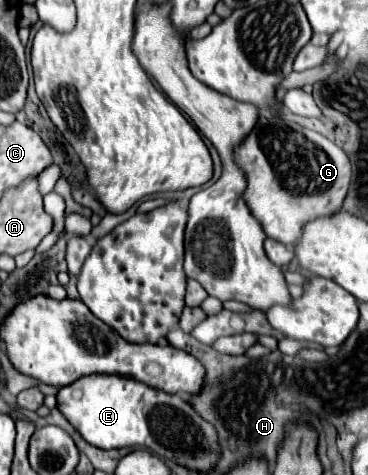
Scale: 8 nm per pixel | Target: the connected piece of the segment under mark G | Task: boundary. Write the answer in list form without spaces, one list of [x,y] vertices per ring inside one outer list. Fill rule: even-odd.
[[[262,114],[254,130],[236,148],[236,164],[240,164],[240,168],[244,168],[246,172],[248,188],[244,198],[256,220],[262,224],[266,236],[292,248],[296,248],[296,244],[300,242],[304,224],[322,216],[332,216],[342,210],[352,180],[350,160],[338,144],[314,130],[302,128],[296,122],[288,122],[272,114]]]

